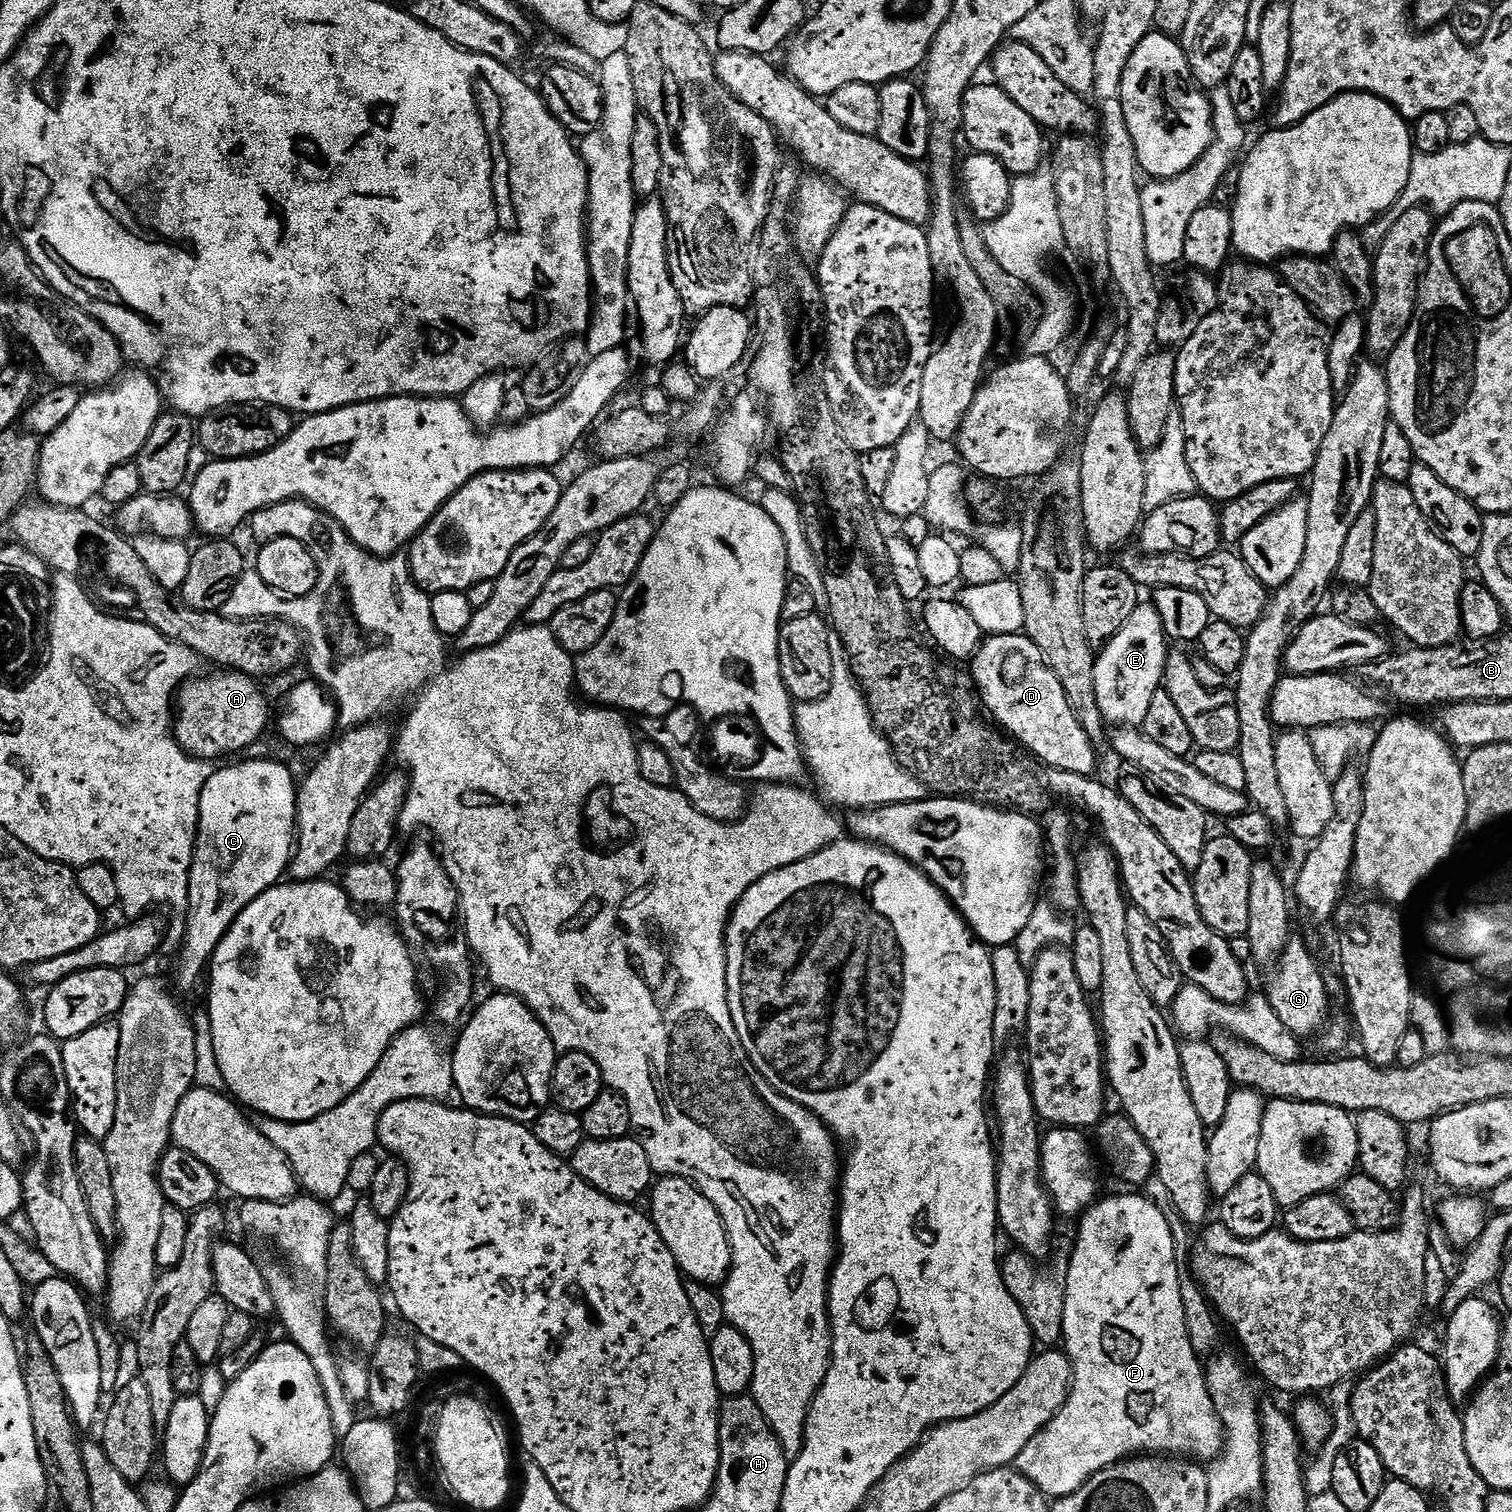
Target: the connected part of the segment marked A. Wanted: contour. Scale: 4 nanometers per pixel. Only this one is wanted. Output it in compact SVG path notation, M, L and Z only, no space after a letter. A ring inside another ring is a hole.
M235 670L223 673L210 678L190 678L182 682L176 691L176 742L189 757L196 760L216 760L254 745L265 734L272 720L274 706L255 677ZM228 740L232 743L226 743Z

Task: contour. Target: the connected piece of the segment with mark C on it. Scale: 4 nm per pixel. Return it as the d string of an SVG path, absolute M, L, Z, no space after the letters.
M244 760L241 764L232 764L221 772L207 777L204 790L200 793L200 827L198 829L198 843L196 845L196 858L192 865L191 887L194 889L194 903L191 905L193 916L188 920L188 941L184 944L184 953L180 956L180 984L184 988L192 988L200 980L200 975L205 975L210 961L216 955L223 938L232 929L232 924L252 902L266 890L270 890L275 884L281 883L289 871L294 855L294 849L298 844L298 829L296 819L298 817L298 780L292 777L292 772L284 764L276 760Z

